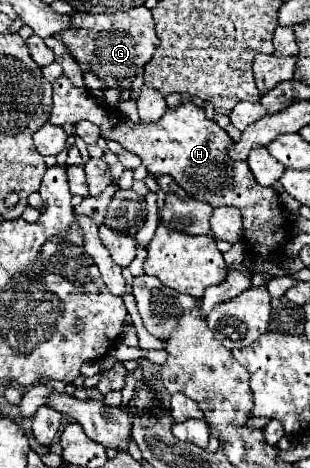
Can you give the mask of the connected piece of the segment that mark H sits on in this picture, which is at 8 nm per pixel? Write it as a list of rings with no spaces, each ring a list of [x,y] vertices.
[[[65,75],[53,81],[53,109],[49,121],[53,125],[63,127],[65,123],[79,123],[81,119],[89,119],[91,123],[101,127],[101,135],[105,139],[119,141],[127,151],[141,157],[142,164],[153,177],[171,175],[191,197],[209,203],[211,207],[233,205],[243,213],[245,227],[245,245],[249,255],[265,257],[269,261],[281,261],[287,245],[289,219],[279,201],[275,189],[261,187],[247,163],[231,161],[227,157],[227,147],[233,143],[229,135],[215,123],[205,119],[203,107],[197,107],[191,99],[181,101],[175,109],[167,109],[163,119],[157,123],[131,123],[123,119],[117,111],[111,111],[99,105],[91,95],[85,93],[85,87],[75,87]]]

